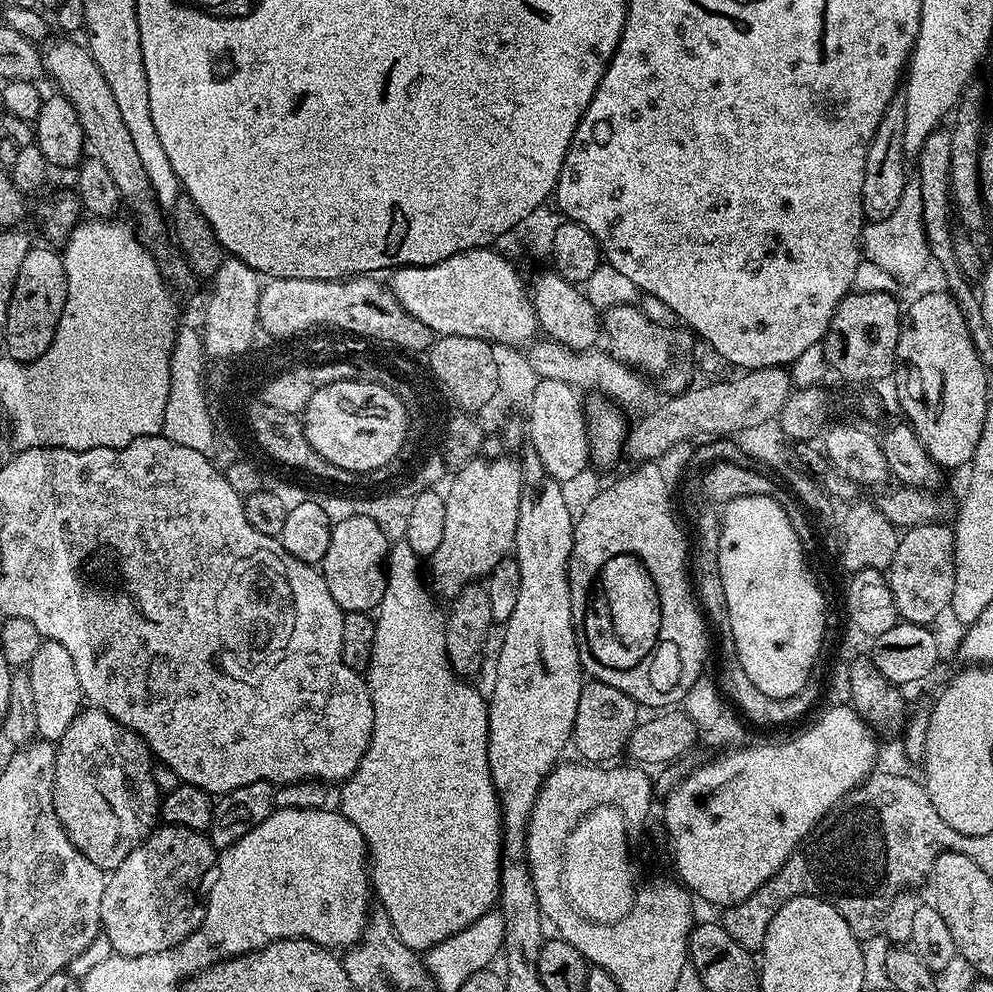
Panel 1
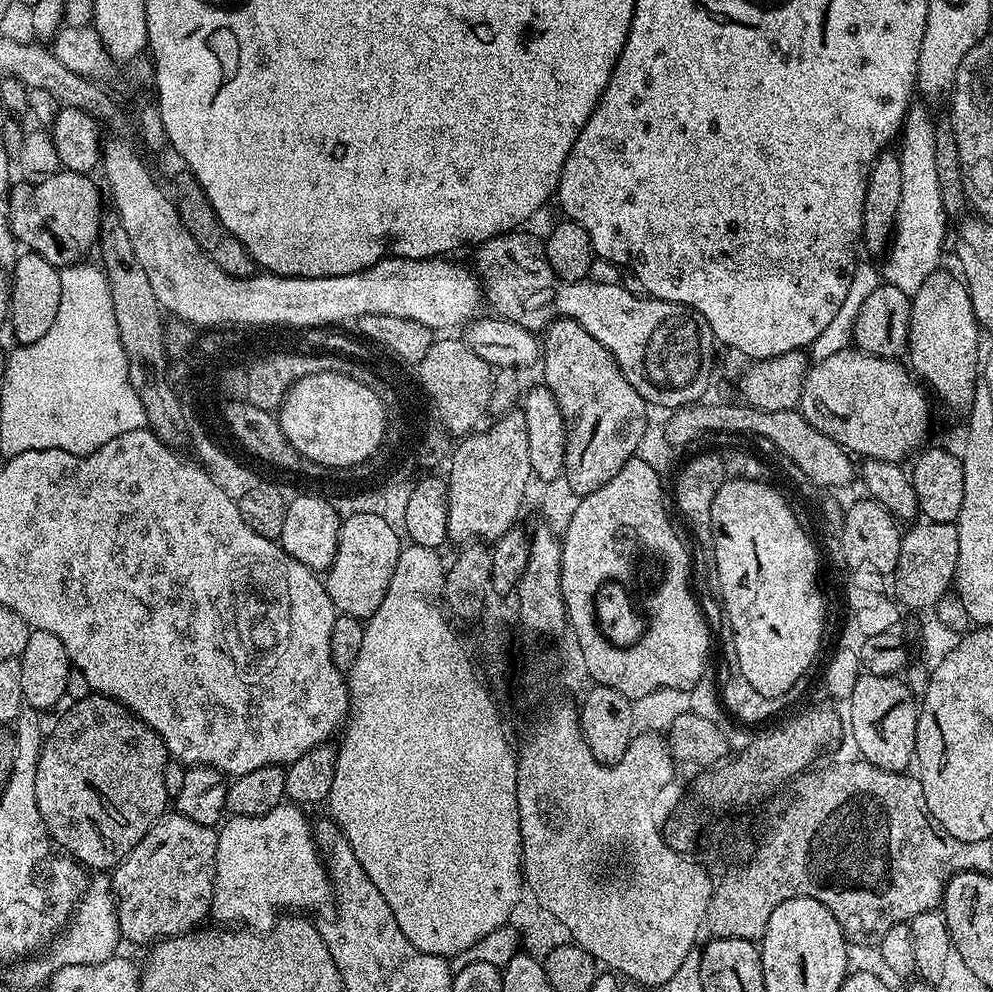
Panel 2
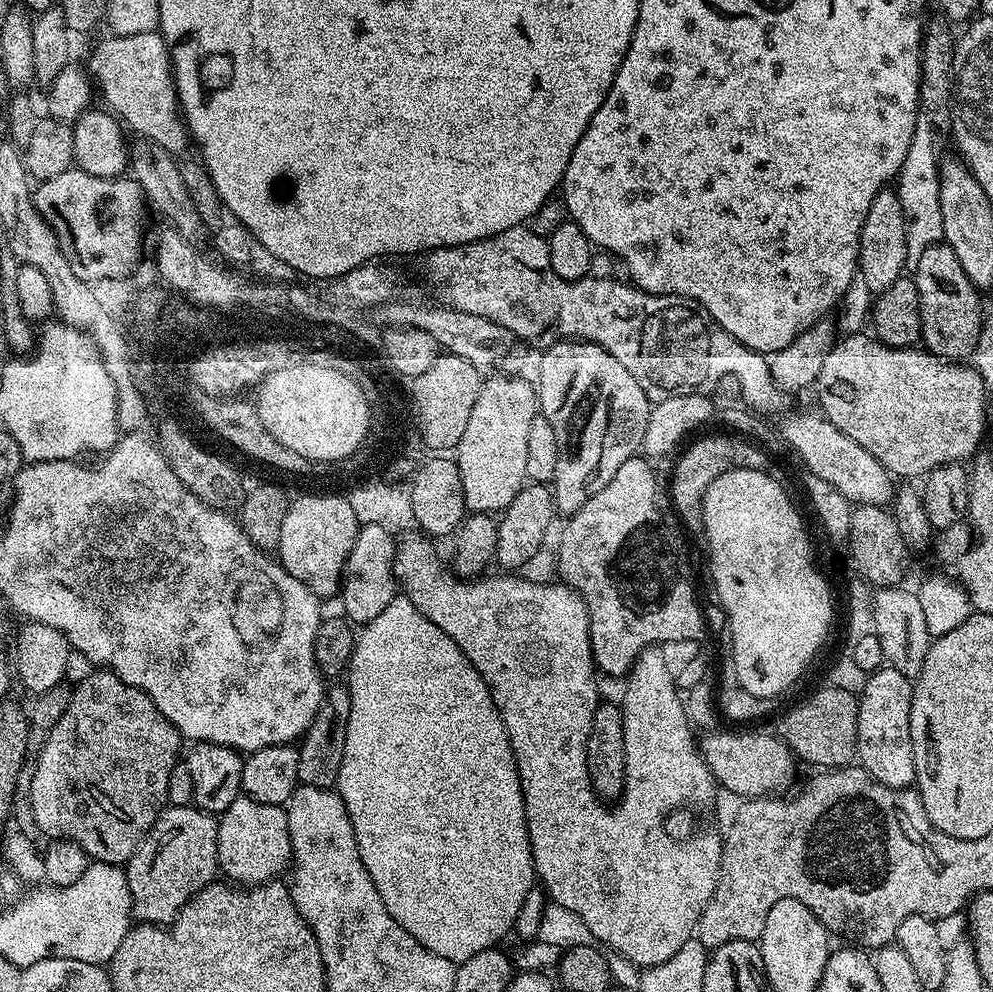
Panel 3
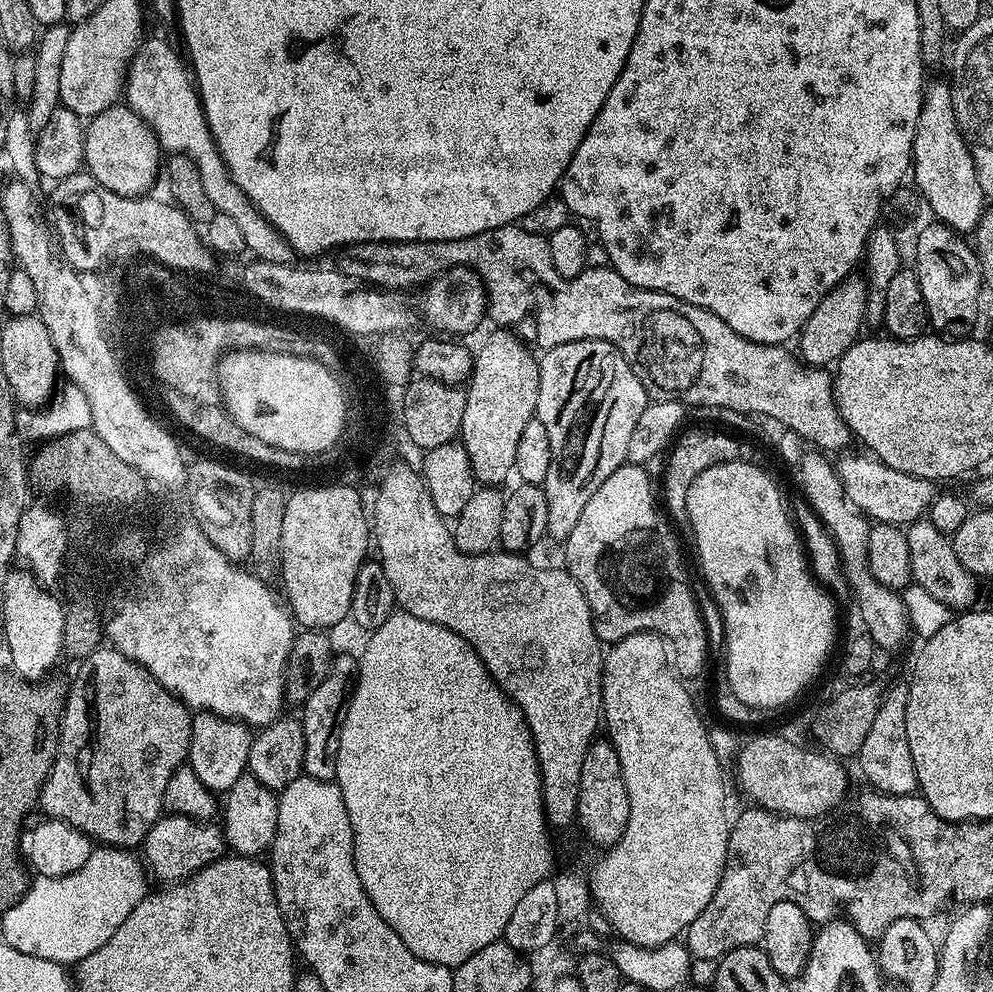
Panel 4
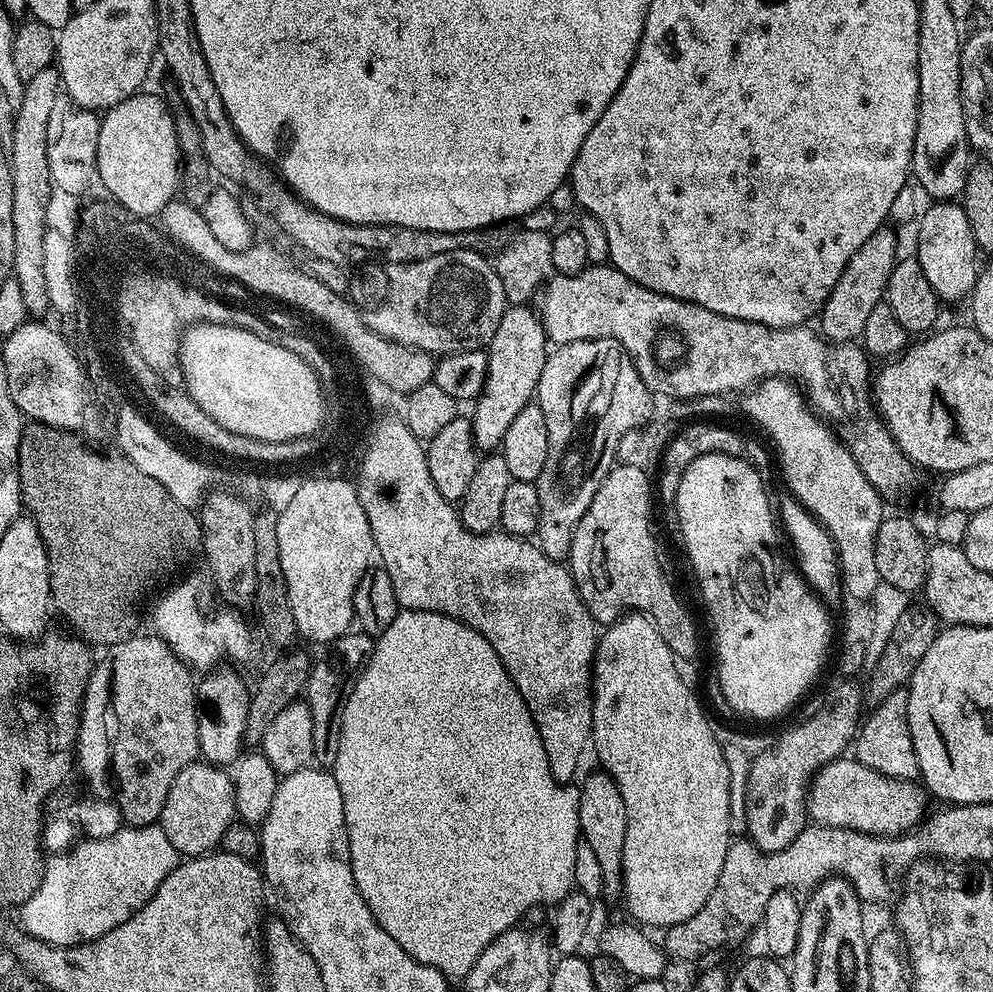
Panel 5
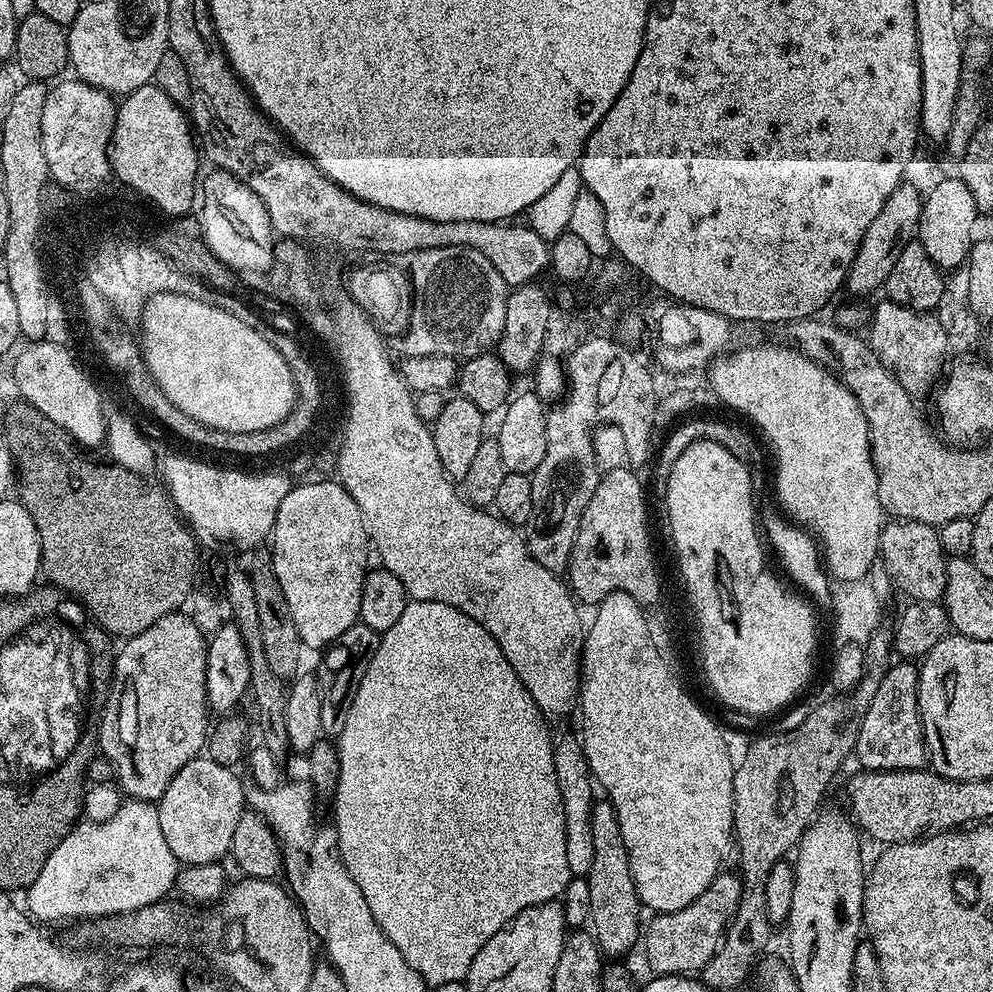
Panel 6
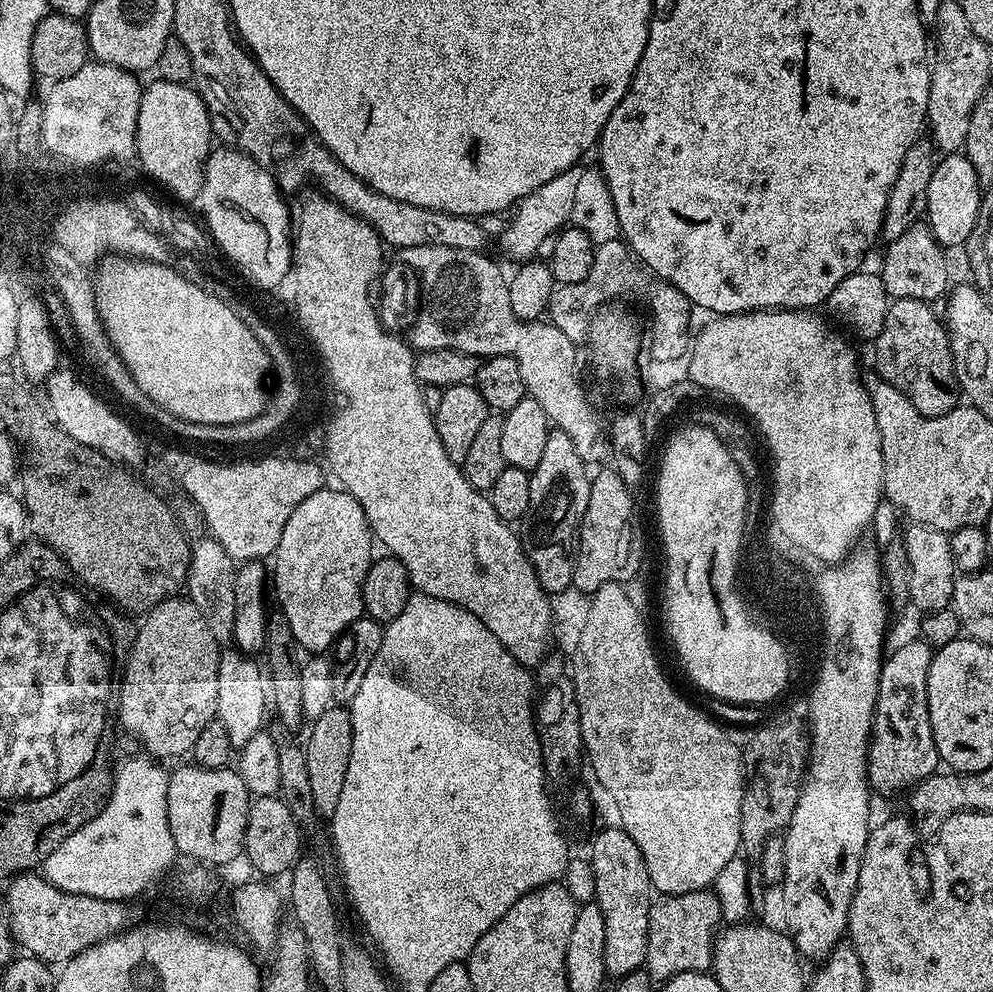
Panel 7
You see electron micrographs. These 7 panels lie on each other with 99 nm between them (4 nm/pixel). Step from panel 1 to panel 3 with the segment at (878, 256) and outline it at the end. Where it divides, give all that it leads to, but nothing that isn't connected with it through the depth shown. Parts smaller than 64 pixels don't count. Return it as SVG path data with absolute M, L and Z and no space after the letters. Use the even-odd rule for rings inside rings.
M923 116L917 117L910 147L896 179L896 191L905 218L908 264L912 266L921 258L923 250L939 243L944 237L941 199L938 198L940 158L936 156L934 135L936 132L929 120Z

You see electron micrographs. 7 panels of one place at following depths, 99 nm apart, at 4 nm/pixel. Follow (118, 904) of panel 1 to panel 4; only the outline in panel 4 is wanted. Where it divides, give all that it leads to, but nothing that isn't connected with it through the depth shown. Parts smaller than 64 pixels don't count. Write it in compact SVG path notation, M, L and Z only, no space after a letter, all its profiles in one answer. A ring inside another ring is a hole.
M175 814L161 815L152 825L142 845L142 860L147 871L163 882L185 880L202 870L207 864L213 864L225 855L224 829L216 822L201 822Z

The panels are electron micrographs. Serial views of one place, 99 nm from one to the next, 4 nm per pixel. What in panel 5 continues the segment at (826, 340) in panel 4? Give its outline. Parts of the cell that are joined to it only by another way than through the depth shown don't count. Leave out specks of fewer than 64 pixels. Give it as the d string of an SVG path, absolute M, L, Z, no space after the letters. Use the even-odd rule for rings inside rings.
M885 226L870 234L870 238L862 242L854 258L846 262L846 270L842 270L834 290L818 313L818 331L825 340L830 340L833 344L847 344L863 337L866 318L870 310L874 310L874 306L878 306L885 299L890 274L898 259L896 236L890 228Z

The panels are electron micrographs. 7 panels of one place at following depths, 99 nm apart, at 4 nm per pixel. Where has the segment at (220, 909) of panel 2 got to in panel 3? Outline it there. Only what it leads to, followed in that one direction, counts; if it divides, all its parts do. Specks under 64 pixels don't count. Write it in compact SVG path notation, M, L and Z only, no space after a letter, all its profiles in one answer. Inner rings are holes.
M243 794L230 802L225 812L219 813L218 816L218 862L219 871L223 875L225 872L229 876L227 879L236 886L259 886L287 873L292 863L287 811L279 804L263 804Z

